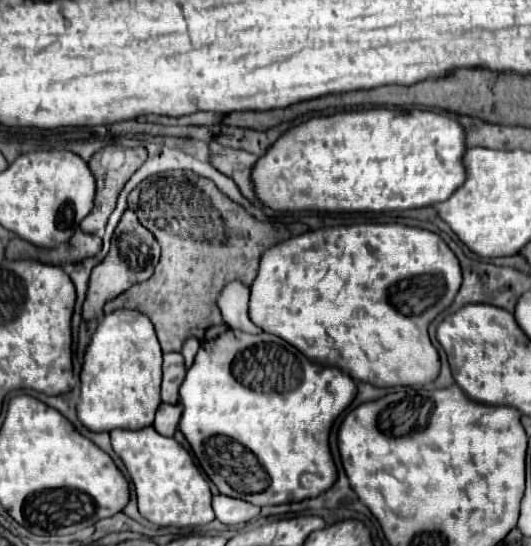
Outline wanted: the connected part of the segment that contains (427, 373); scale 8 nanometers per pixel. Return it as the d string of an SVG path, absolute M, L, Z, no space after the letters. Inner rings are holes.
M358 224L358 226L342 226L340 230L324 228L324 230L316 230L316 232L308 232L308 234L290 238L264 252L264 256L260 260L258 276L256 276L254 284L250 286L250 320L256 326L260 326L264 332L276 334L276 336L284 338L288 344L294 344L294 348L298 348L310 360L318 360L324 366L332 366L336 362L336 368L346 372L352 380L368 382L372 386L380 386L380 388L384 388L384 386L424 386L424 384L434 382L440 374L440 356L438 356L438 350L430 342L428 326L438 314L442 314L454 302L454 298L460 290L460 284L462 284L460 276L462 276L462 272L460 272L460 264L458 264L458 258L454 256L454 252L446 246L446 242L438 234L432 234L428 230L410 228L410 226L402 226L402 224Z

